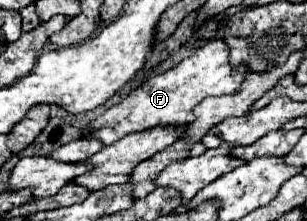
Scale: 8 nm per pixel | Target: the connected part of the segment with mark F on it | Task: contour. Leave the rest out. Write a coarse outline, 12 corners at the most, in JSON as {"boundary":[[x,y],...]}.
{"boundary":[[215,39],[107,109],[85,137],[105,145],[239,89],[249,69]]}

